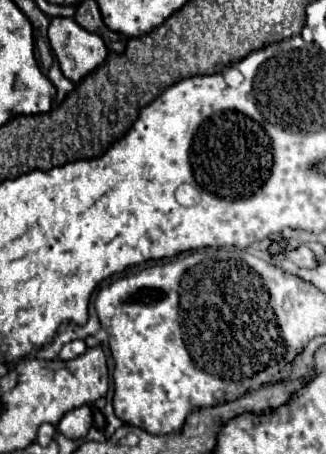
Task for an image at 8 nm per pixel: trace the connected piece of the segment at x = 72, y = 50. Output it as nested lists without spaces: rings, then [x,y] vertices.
[[[71,17],[51,19],[49,43],[63,75],[73,83],[81,81],[85,75],[97,69],[107,57],[103,39],[95,33],[85,31]]]

